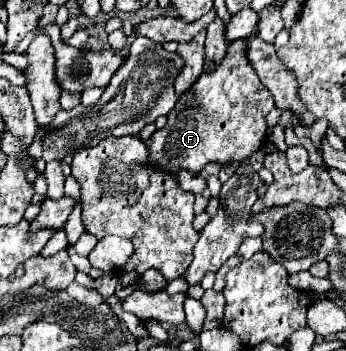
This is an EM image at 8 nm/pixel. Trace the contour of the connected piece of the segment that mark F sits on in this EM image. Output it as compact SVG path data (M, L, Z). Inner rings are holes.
M244 39L232 41L218 71L200 75L198 83L182 95L168 115L168 123L148 139L148 165L178 177L182 169L198 175L210 161L222 165L256 153L268 133L266 115L274 109L270 91L260 83L244 57Z

